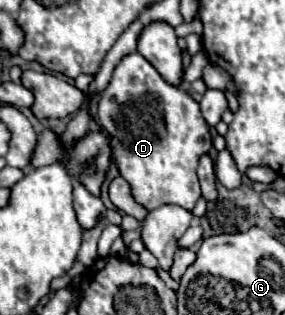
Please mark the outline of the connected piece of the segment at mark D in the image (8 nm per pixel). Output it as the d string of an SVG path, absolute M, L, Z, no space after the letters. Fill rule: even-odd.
M130 52L118 62L110 84L102 92L98 102L98 118L102 130L108 132L112 140L114 162L120 168L122 178L132 186L136 202L148 210L160 208L164 204L178 204L186 210L194 208L196 200L200 198L200 184L196 176L198 158L212 148L212 138L208 124L200 114L200 106L190 94L180 92L176 86L168 84L140 52Z

